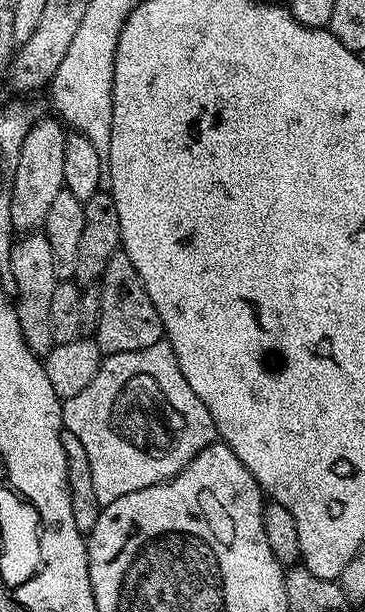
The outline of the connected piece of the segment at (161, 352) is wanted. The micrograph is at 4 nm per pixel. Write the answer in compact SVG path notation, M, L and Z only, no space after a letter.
M161 340L156 344L150 344L148 348L134 352L118 352L107 355L101 361L98 376L94 376L94 380L90 380L90 384L86 384L86 388L82 388L82 392L78 392L78 396L70 396L63 399L62 402L65 431L78 436L78 440L82 440L82 448L86 448L86 456L90 460L90 476L94 479L94 493L98 496L101 507L106 507L114 500L127 496L129 492L138 492L142 488L152 488L159 482L167 482L175 474L181 473L186 464L190 464L189 458L172 458L172 460L164 458L158 464L150 464L150 460L138 462L138 446L130 444L130 434L126 440L126 438L116 438L110 432L110 428L106 424L110 402L112 402L116 390L126 380L130 380L130 376L136 372L154 374L174 404L180 404L182 410L192 408L190 430L200 430L200 434L192 434L192 438L194 438L192 440L193 455L194 450L200 454L202 448L206 448L218 438L214 420L210 416L210 412L206 412L206 404L202 404L202 400L198 400L198 396L194 396L194 388L190 388L190 384L186 384L186 376L182 376L182 368L178 368L178 356L174 356L174 348L167 340Z

